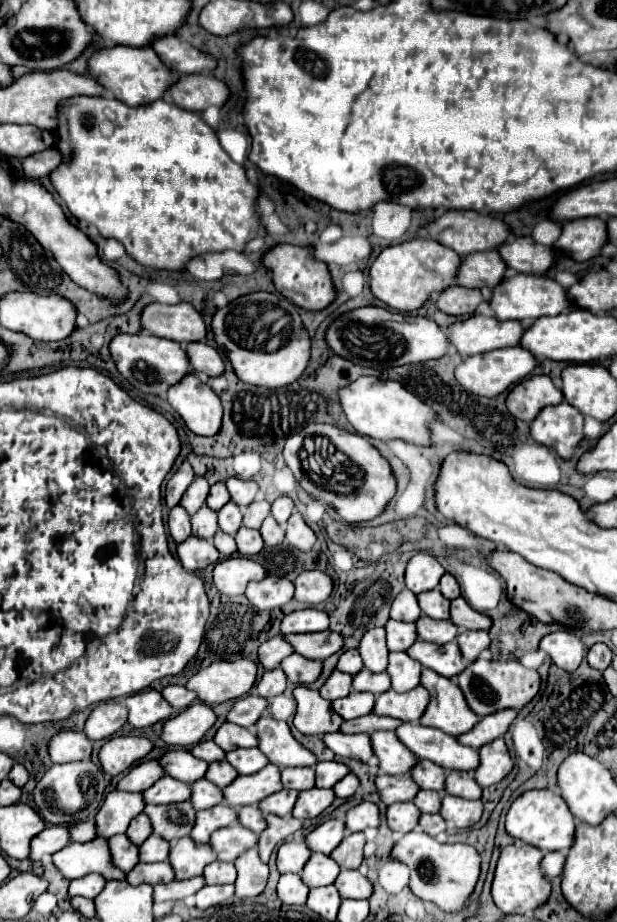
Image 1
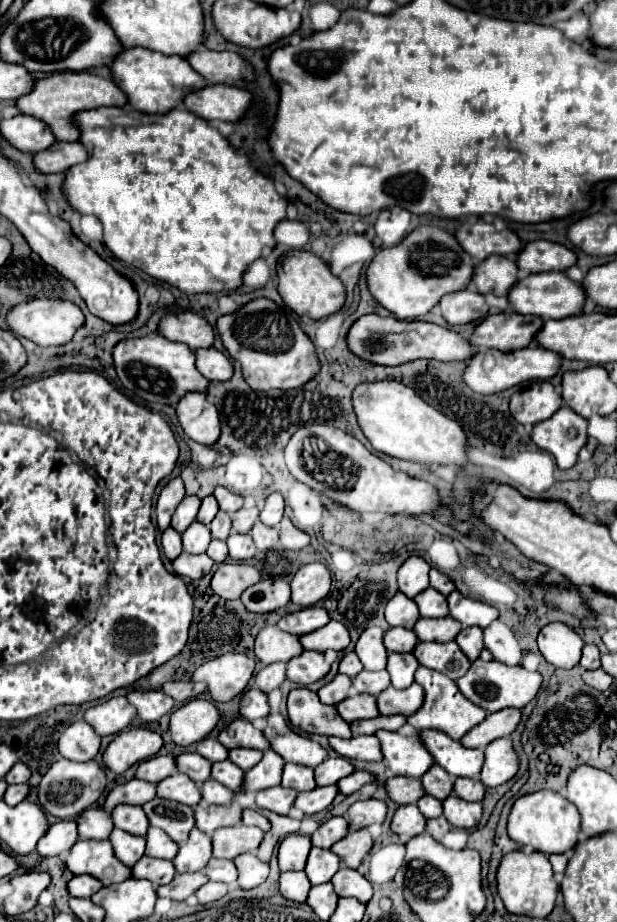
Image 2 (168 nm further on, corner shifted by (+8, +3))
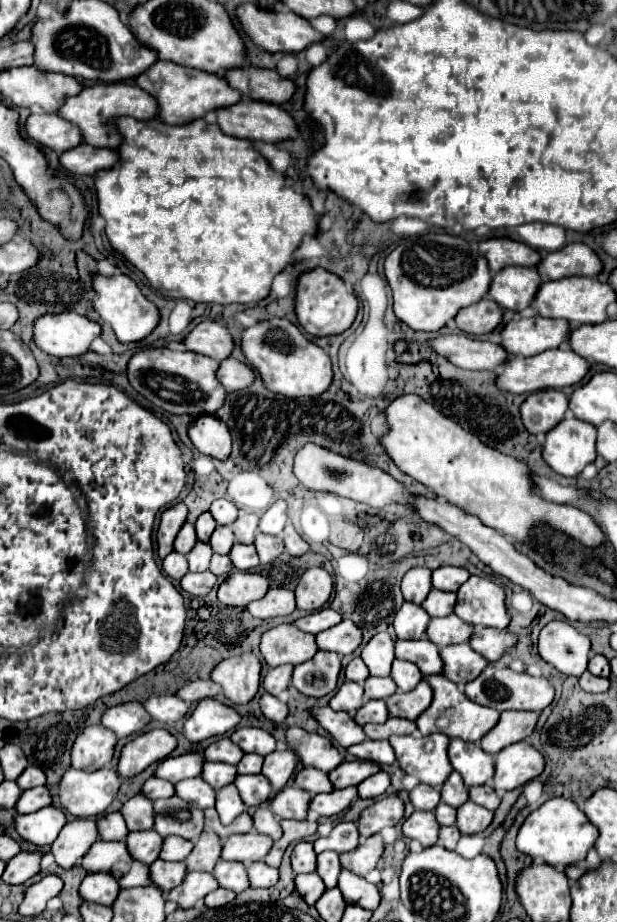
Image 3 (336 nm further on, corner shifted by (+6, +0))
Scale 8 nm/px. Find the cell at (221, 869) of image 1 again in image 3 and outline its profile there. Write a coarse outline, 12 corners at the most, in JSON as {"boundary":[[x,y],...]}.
{"boundary":[[217,861],[221,887],[241,893],[249,887],[243,863]]}

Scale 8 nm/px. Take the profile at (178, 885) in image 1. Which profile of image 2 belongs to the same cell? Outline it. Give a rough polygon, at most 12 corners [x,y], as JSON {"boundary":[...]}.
{"boundary":[[205,872],[177,874],[157,894],[185,900],[205,882]]}

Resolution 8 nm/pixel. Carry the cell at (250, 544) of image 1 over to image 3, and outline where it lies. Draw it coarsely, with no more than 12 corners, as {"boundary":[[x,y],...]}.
{"boundary":[[235,543],[229,553],[241,571],[259,565],[255,545]]}

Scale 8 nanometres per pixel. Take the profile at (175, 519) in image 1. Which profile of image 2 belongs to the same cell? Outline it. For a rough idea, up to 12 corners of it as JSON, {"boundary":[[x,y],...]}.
{"boundary":[[167,528],[161,536],[167,560],[183,552],[181,536]]}

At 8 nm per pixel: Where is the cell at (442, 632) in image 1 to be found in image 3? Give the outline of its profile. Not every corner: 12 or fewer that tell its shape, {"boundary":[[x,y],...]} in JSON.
{"boundary":[[451,613],[431,619],[425,637],[437,647],[467,643],[473,627]]}

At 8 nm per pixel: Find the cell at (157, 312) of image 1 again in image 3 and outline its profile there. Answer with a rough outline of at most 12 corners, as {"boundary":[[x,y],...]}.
{"boundary":[[201,321],[183,339],[193,353],[221,361],[233,337],[221,323]]}

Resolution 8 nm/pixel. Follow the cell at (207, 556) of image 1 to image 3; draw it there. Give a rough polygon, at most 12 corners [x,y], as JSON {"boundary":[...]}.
{"boundary":[[211,571],[181,577],[183,591],[207,595],[217,577]]}

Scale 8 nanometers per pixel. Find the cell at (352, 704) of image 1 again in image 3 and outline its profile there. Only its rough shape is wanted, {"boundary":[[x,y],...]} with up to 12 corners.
{"boundary":[[367,701],[355,713],[355,723],[385,723],[385,701]]}

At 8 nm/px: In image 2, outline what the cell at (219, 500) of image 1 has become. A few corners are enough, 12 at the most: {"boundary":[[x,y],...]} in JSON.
{"boundary":[[213,496],[201,502],[197,520],[209,524],[219,506]]}

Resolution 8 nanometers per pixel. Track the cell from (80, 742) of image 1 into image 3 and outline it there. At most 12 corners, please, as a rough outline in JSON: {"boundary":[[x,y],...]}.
{"boundary":[[91,725],[79,731],[71,765],[95,771],[113,757],[113,731]]}

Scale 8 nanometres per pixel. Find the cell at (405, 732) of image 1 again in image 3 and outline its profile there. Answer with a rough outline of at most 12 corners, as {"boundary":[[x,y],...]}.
{"boundary":[[451,739],[449,761],[467,787],[489,783],[493,759]]}

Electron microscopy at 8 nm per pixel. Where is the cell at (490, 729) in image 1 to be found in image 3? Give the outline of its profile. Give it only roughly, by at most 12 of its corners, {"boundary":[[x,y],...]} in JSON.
{"boundary":[[503,711],[481,737],[485,753],[527,739],[539,713]]}

